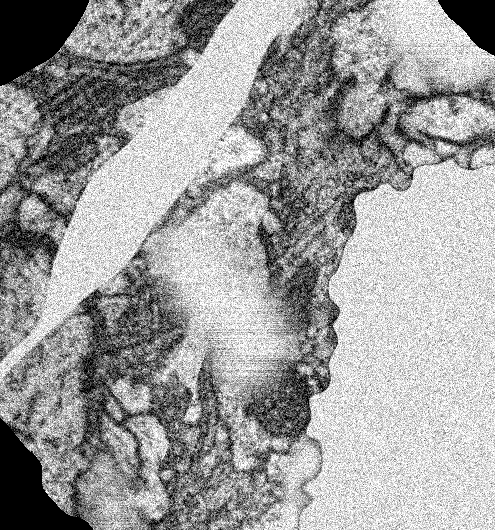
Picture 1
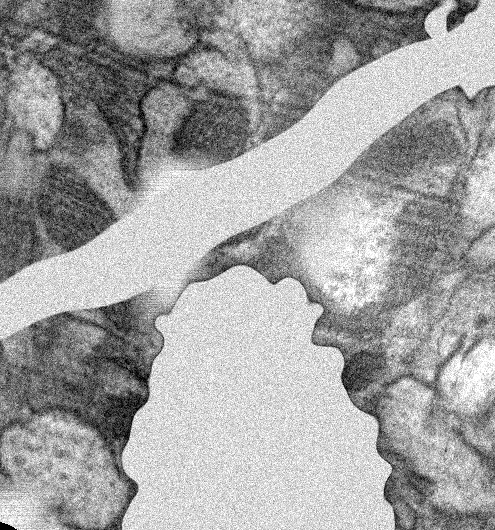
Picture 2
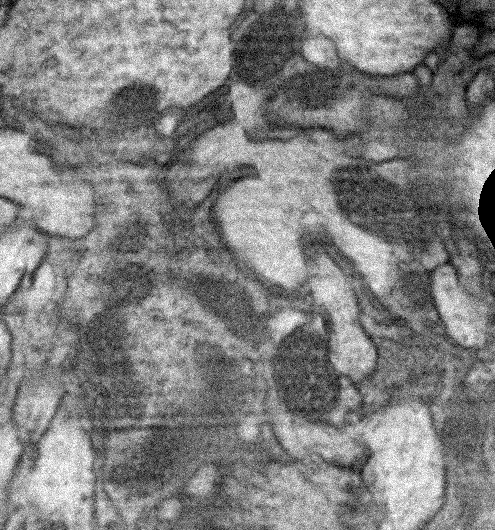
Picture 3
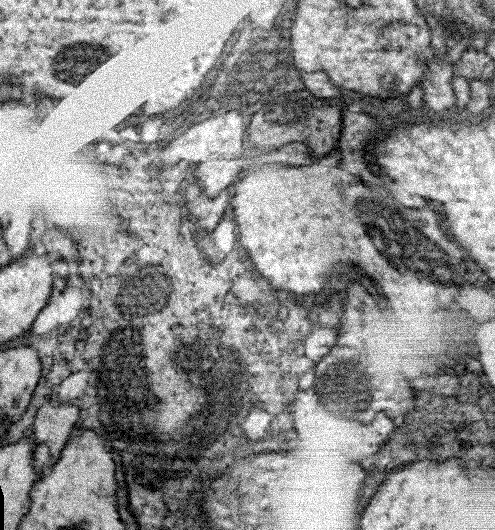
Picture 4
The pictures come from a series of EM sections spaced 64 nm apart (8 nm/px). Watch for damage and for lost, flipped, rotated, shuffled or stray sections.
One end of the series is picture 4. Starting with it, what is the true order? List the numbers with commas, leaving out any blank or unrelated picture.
4, 1, 3, 2

